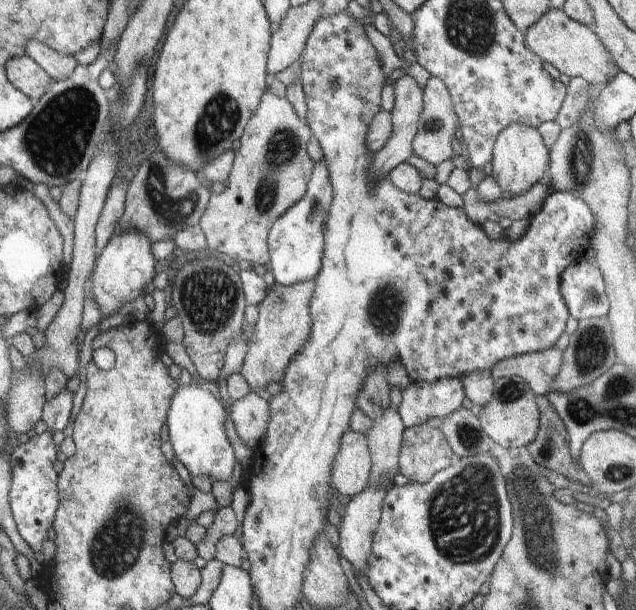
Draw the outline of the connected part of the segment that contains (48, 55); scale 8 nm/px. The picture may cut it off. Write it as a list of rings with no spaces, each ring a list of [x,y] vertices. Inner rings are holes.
[[[31,40],[25,46],[26,55],[32,58],[53,81],[64,81],[71,78],[73,71],[77,68],[74,56],[65,56],[55,52],[52,48],[45,46],[42,42]]]

